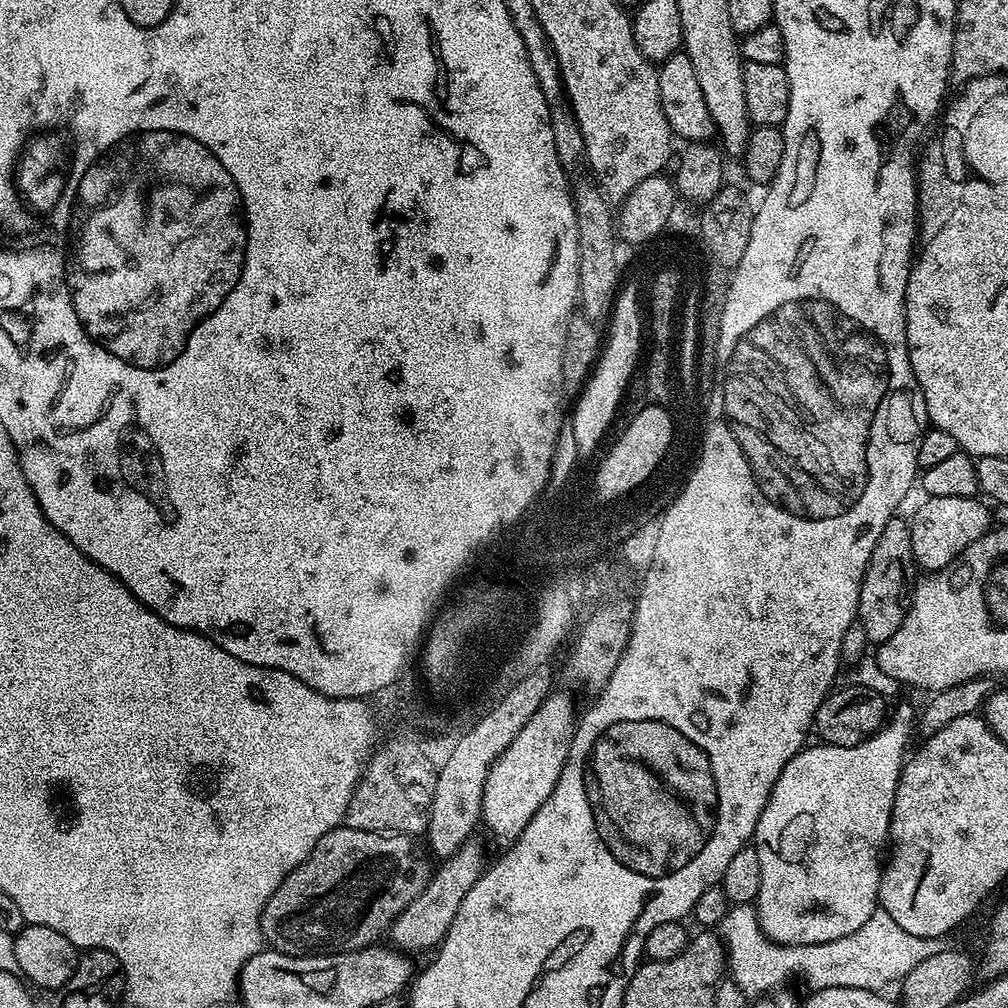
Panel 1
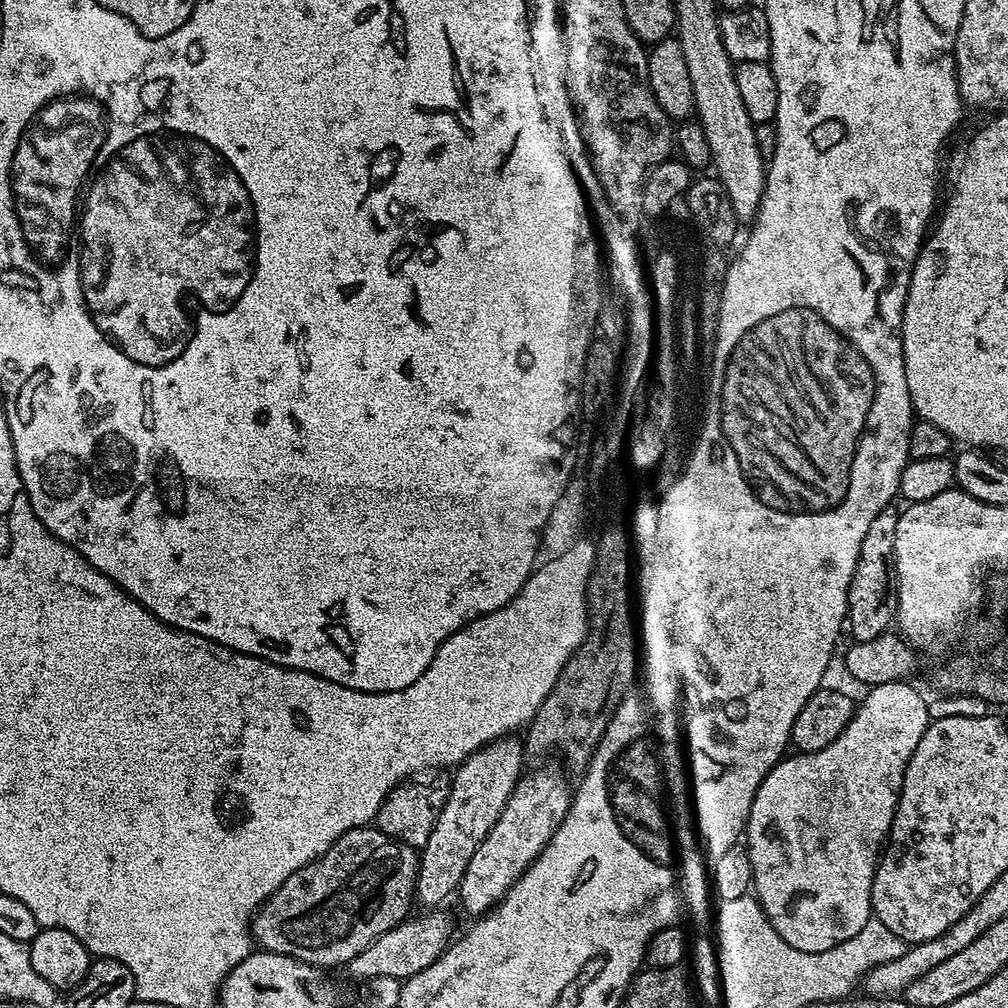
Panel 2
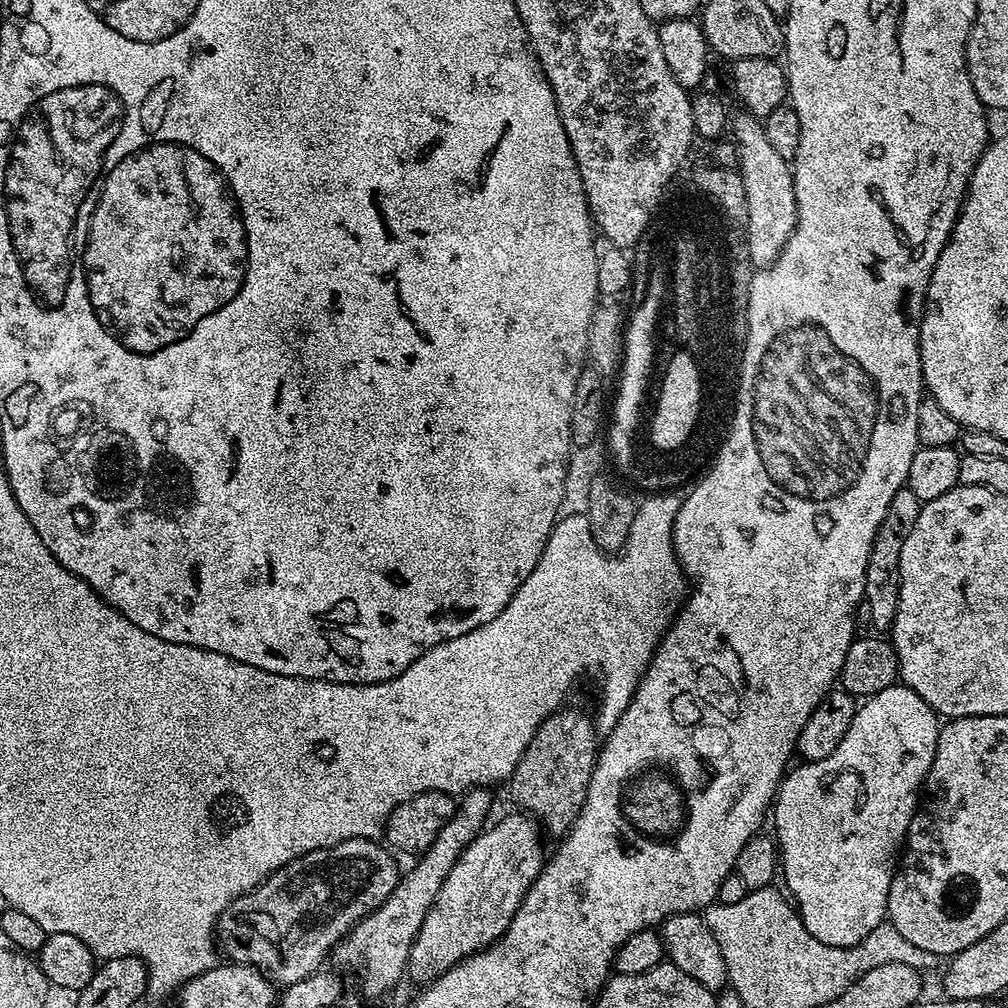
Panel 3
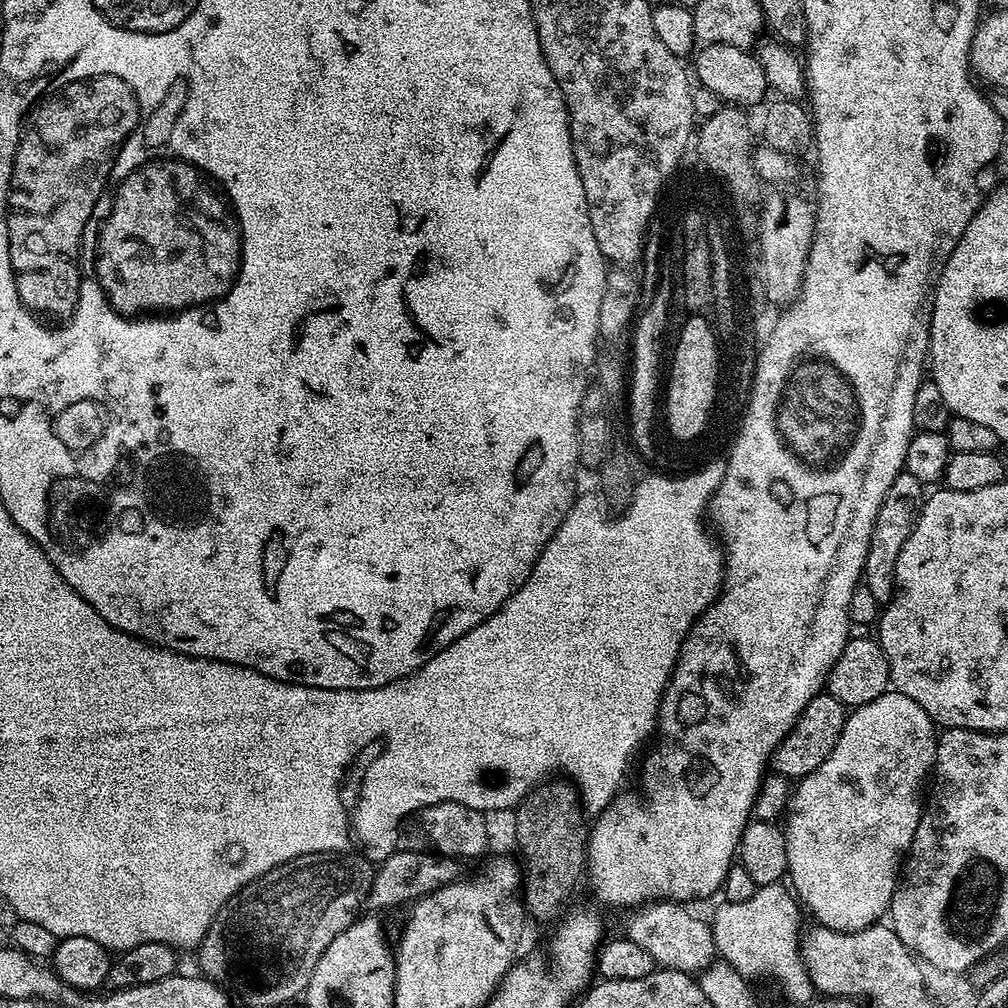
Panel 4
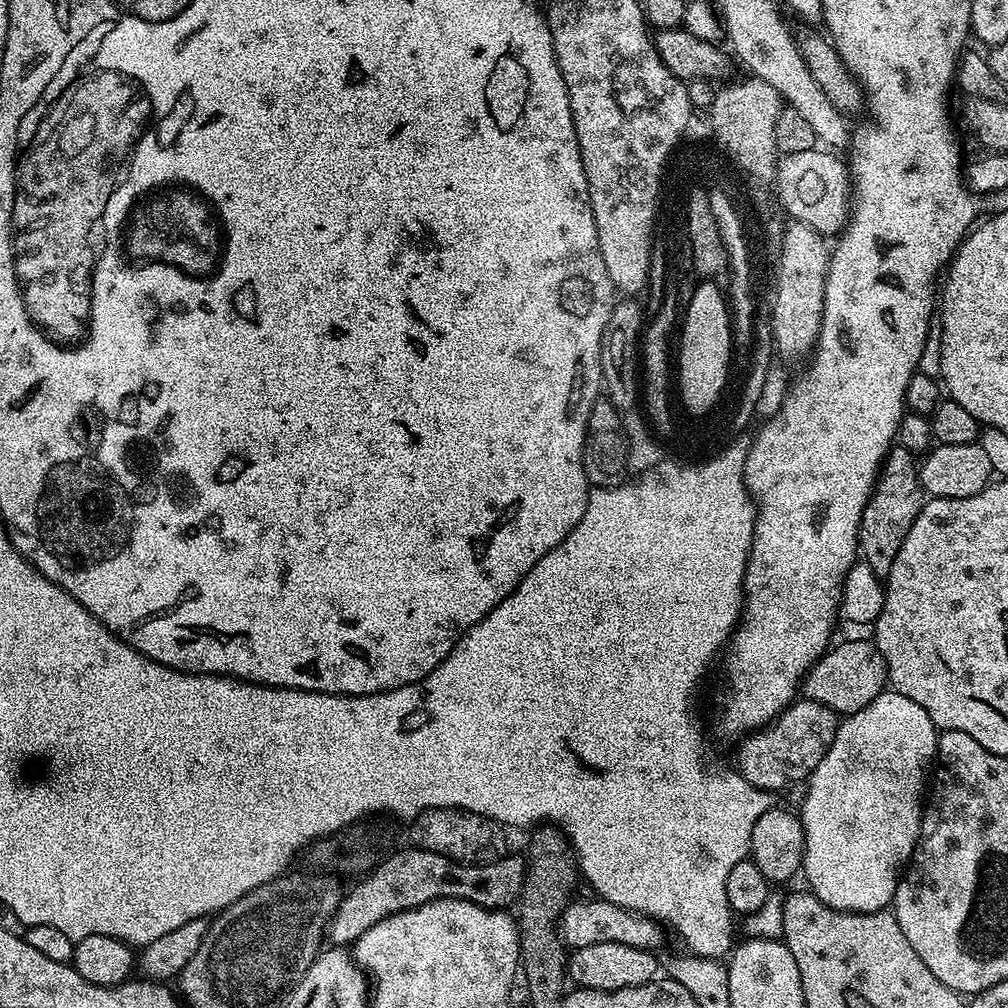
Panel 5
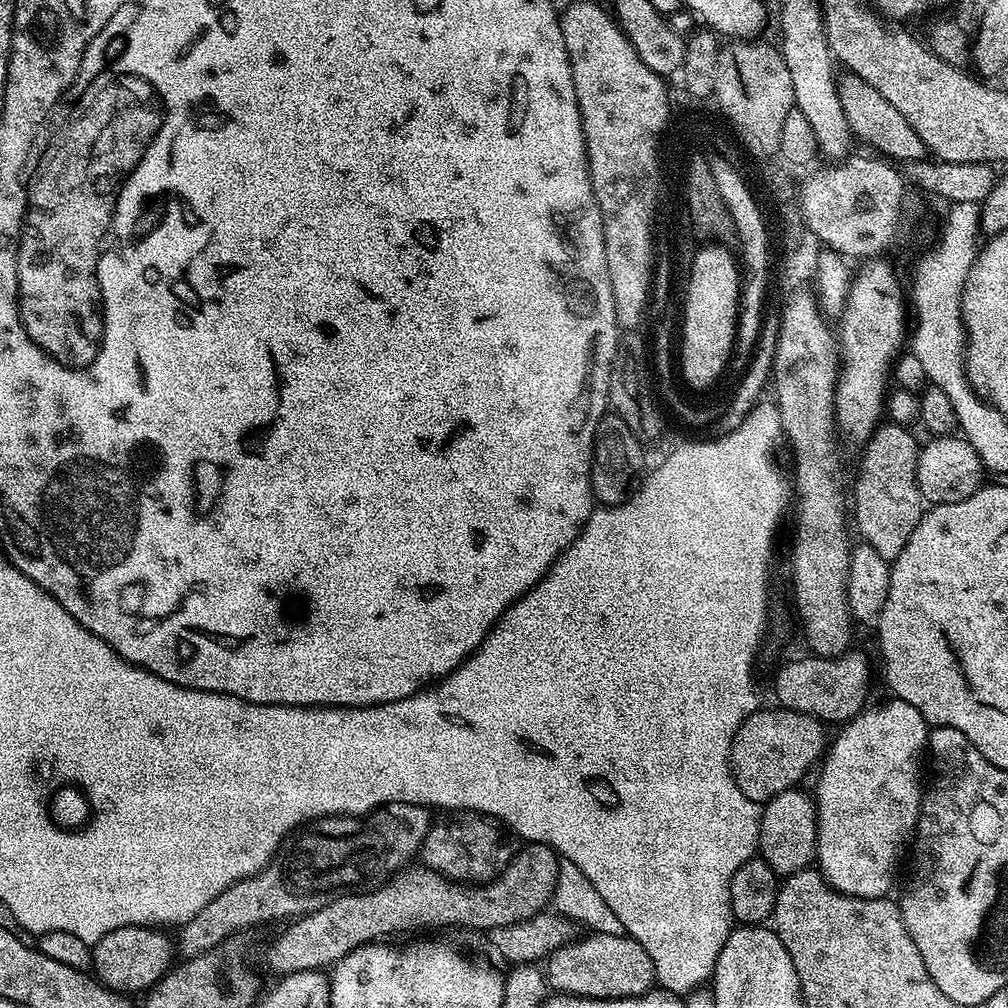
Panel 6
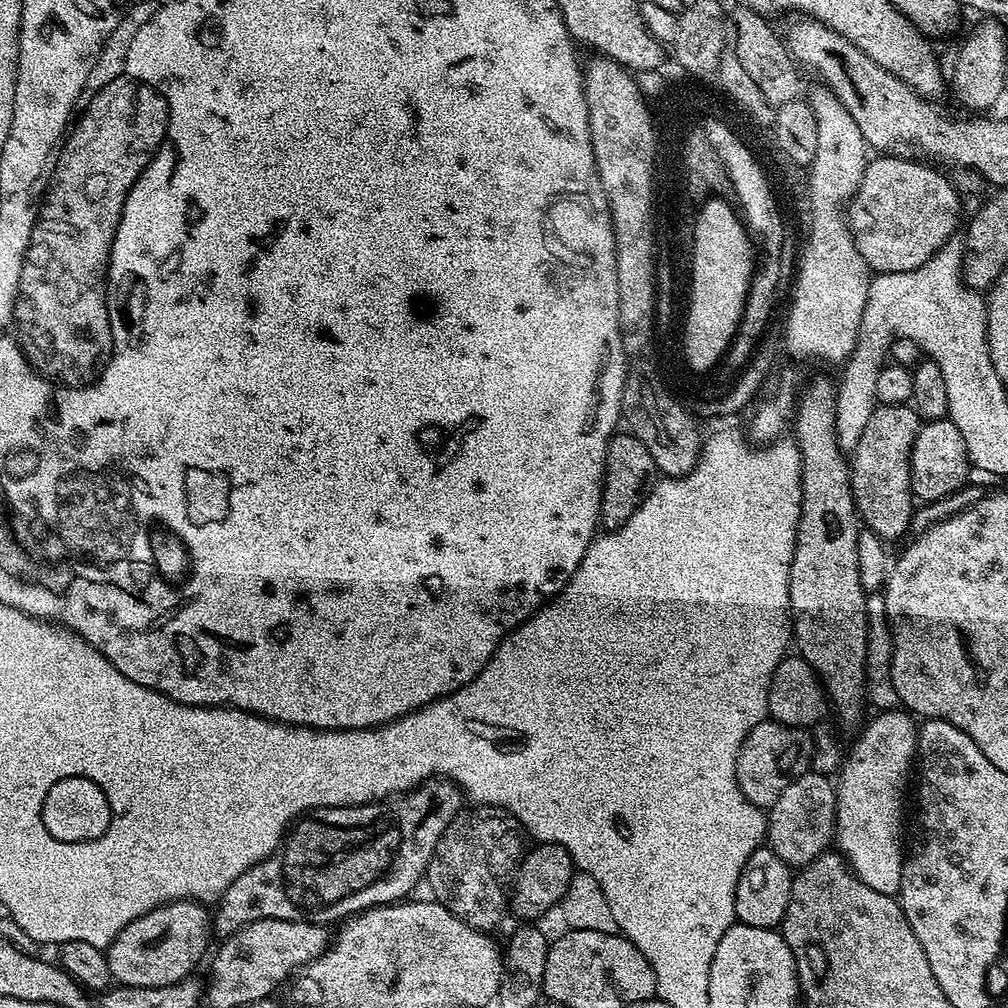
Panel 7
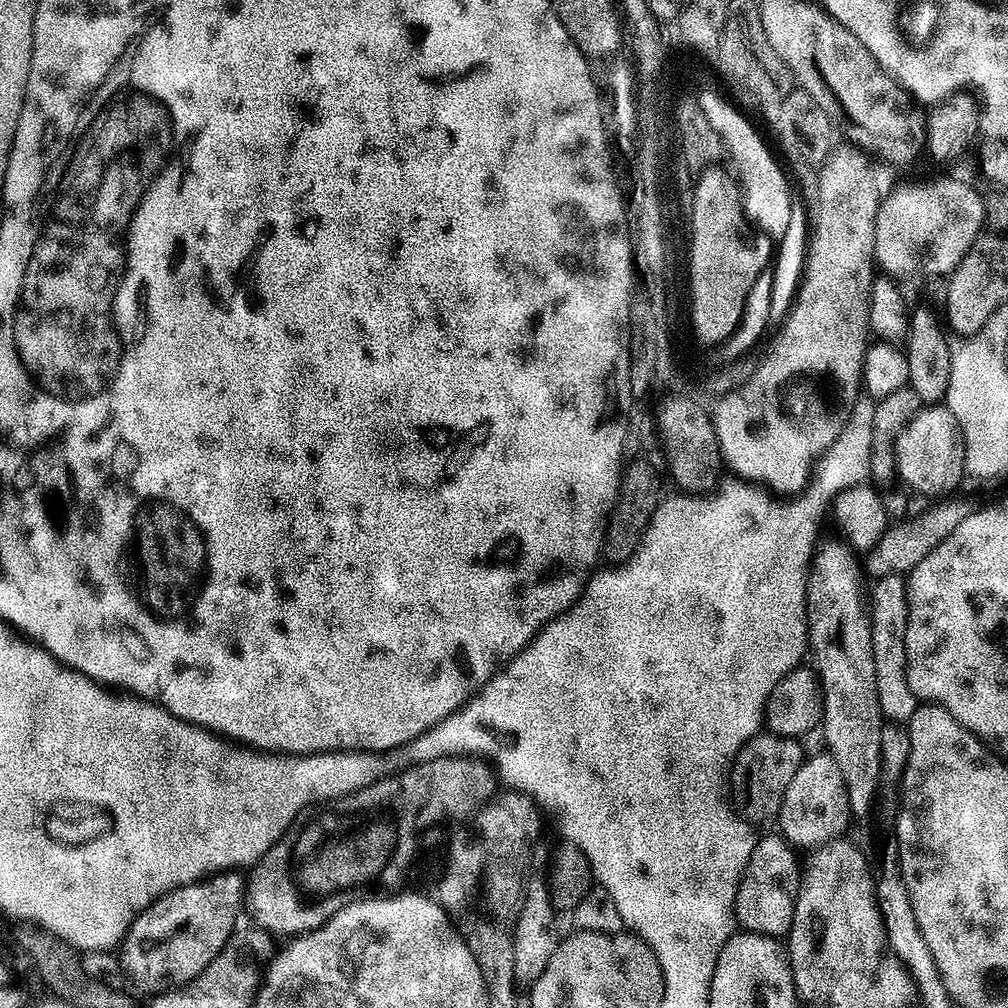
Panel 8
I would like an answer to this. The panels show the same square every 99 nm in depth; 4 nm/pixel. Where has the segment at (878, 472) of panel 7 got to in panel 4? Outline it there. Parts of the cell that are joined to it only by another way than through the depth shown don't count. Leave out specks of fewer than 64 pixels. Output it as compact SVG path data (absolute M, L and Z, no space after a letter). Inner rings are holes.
M905 471L900 472L898 478L894 478L890 490L886 490L886 498L882 498L882 506L874 522L870 546L866 550L862 577L862 584L874 594L880 606L892 601L892 596L896 593L898 554L902 554L902 546L906 546L906 538L910 538L910 530L920 516L920 507L924 505L925 499L925 485L920 484L918 478L914 478L914 474Z

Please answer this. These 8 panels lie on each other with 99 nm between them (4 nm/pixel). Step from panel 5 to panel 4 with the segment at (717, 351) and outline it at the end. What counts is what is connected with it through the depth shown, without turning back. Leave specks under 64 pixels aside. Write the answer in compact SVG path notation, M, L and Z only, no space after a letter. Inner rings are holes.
M696 319L689 322L684 333L680 340L678 362L672 371L669 401L662 407L662 420L668 423L669 437L673 441L703 430L704 416L708 416L708 408L712 405L712 384L716 384L716 348L712 348L710 330Z

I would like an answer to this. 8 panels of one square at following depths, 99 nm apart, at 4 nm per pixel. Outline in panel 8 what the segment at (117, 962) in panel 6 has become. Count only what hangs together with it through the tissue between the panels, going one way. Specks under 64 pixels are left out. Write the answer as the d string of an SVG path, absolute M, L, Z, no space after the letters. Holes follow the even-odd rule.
M229 870L207 877L206 882L187 884L181 888L176 888L155 900L149 908L144 909L142 915L138 917L129 927L122 943L118 948L120 965L124 968L124 975L136 988L141 988L147 994L159 994L169 990L179 990L183 984L188 984L233 939L236 928L236 919L242 916L242 905L244 904L244 886L246 880L239 871Z

